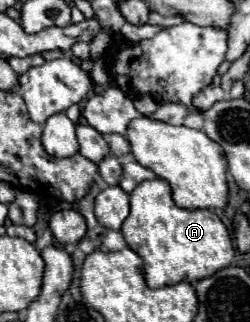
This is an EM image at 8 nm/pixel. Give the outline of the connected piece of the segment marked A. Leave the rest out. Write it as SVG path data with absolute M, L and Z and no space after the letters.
M158 177L142 181L130 193L130 215L120 231L128 247L142 257L148 287L164 287L180 281L196 283L228 267L234 259L230 233L218 215L208 209L180 209L172 201L170 185Z

